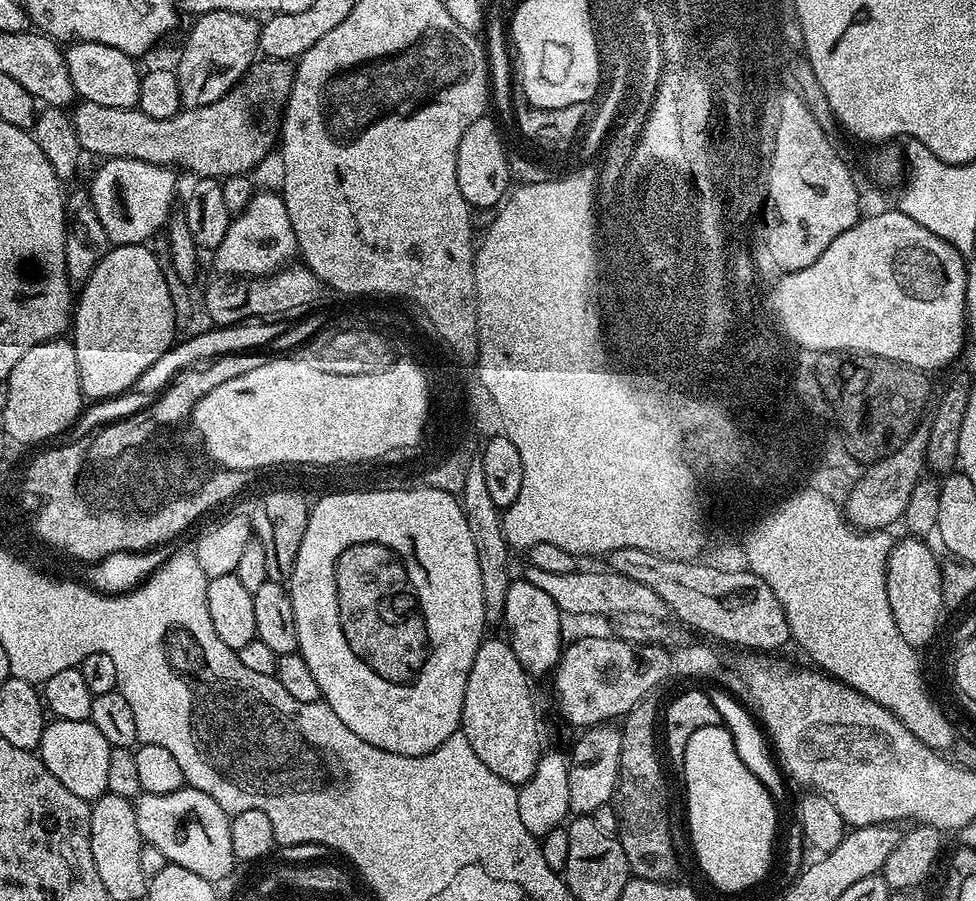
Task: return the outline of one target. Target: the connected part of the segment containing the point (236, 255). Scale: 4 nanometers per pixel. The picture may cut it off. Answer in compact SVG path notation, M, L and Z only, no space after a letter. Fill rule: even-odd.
M257 191L249 205L233 215L226 230L226 238L214 249L217 273L232 278L271 276L279 272L297 255L294 226L290 226L290 214L286 214L286 202L279 191Z

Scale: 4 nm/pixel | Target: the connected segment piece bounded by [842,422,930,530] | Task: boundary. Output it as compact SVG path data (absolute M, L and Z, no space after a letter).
M921 422L908 435L901 448L896 448L886 458L865 467L864 473L850 493L849 500L842 505L849 524L860 530L871 530L895 525L895 520L899 521L903 517L910 494L926 468L929 438L928 424Z

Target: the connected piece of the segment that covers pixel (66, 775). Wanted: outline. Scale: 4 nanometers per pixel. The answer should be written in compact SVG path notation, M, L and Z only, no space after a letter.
M52 718L44 725L38 755L46 770L50 770L50 774L54 774L54 778L58 778L58 782L62 782L66 790L70 790L70 794L78 794L78 798L95 802L108 791L106 782L112 750L112 744L106 742L98 726L94 726L91 720Z

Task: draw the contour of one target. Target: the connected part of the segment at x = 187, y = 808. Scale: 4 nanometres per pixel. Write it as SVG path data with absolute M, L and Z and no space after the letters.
M185 786L170 794L141 793L135 806L141 839L157 846L169 863L191 870L213 884L233 875L236 859L230 843L231 817L212 796Z

